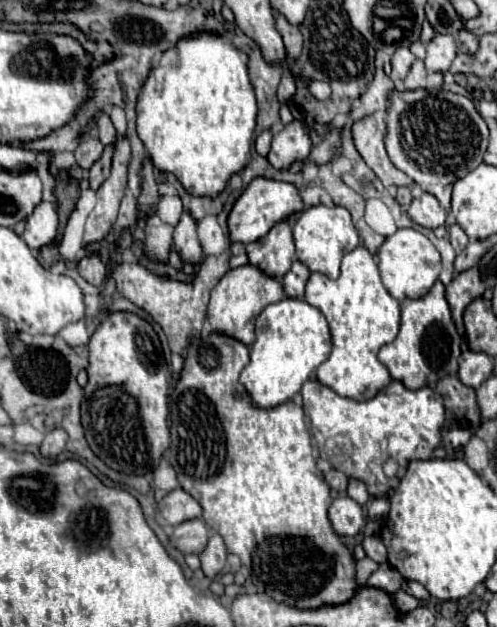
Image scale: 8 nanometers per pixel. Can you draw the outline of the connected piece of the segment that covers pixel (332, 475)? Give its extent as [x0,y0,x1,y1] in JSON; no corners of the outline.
[326,469,348,493]

